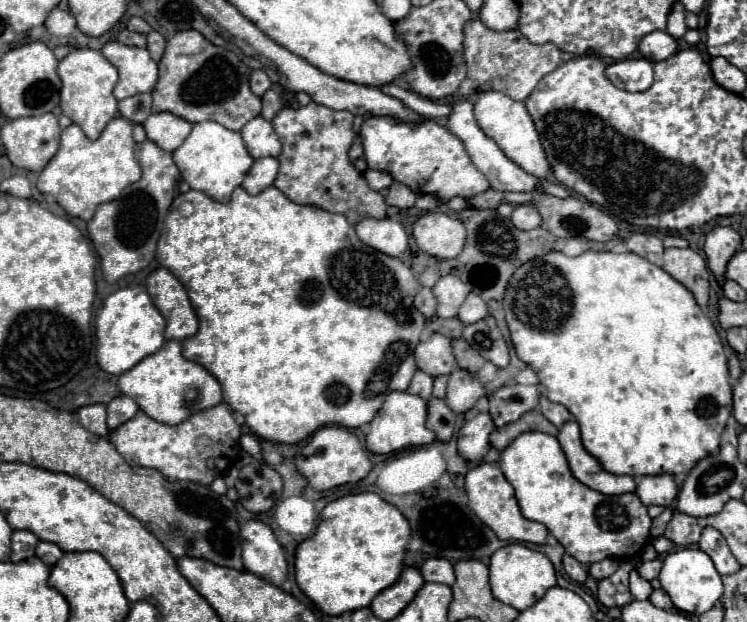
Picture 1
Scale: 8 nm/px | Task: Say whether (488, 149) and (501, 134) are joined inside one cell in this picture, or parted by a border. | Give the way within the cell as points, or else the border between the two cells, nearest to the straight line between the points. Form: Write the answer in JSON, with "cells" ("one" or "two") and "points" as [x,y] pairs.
{"cells":"two","points":[[473,102],[473,113],[482,132],[485,132],[486,136],[492,138],[512,162],[516,162],[528,174],[536,176],[541,181]]}

